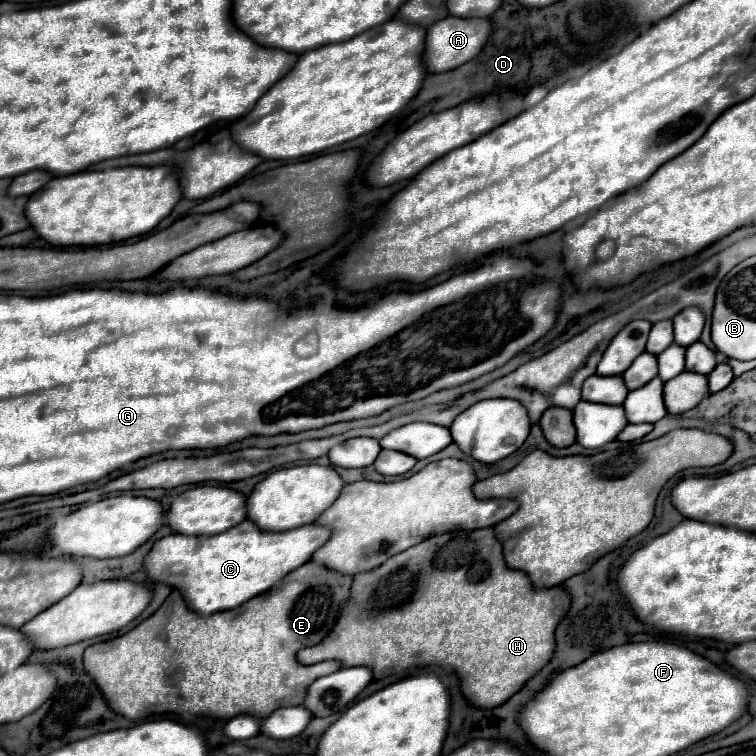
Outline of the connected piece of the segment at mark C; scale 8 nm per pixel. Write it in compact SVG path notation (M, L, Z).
M246 519L240 525L218 535L168 535L154 543L144 565L152 581L168 583L182 591L186 605L210 615L236 609L248 599L276 587L290 571L298 569L330 539L332 529L310 523L290 531L264 531Z

